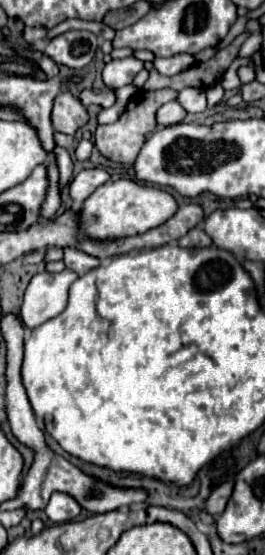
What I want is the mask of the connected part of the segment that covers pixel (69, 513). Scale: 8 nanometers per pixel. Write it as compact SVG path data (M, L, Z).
M52 493L44 513L48 515L50 521L64 523L64 521L74 519L80 513L80 505L78 505L78 501L74 497L70 497L66 493Z

